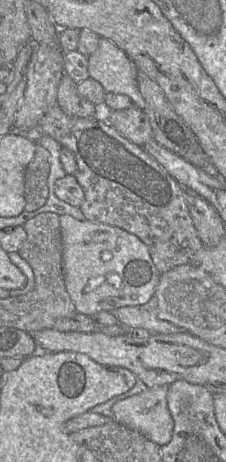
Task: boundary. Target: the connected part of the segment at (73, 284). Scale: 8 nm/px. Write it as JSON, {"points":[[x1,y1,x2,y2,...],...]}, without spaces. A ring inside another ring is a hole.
{"points":[[61,215,62,269,65,287,80,314,92,316,125,306,147,303,155,293,160,273,149,248,119,227]]}

